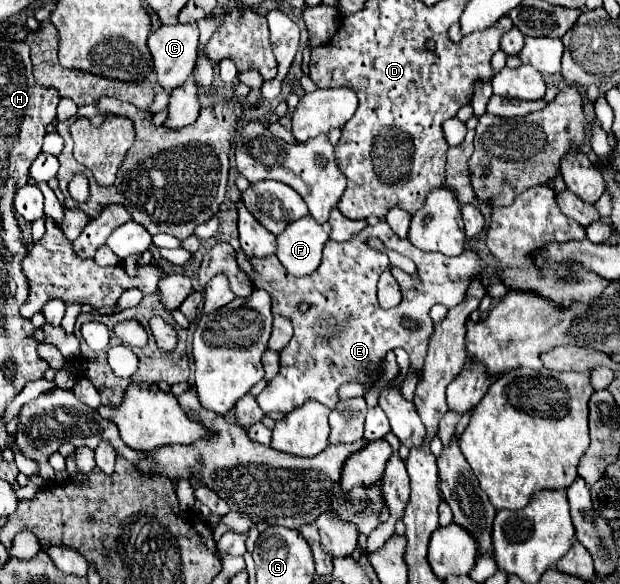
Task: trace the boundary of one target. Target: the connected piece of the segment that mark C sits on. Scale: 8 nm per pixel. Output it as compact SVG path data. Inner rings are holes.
M171 24L151 32L147 46L153 56L153 72L163 90L183 84L195 66L199 30L195 24Z

